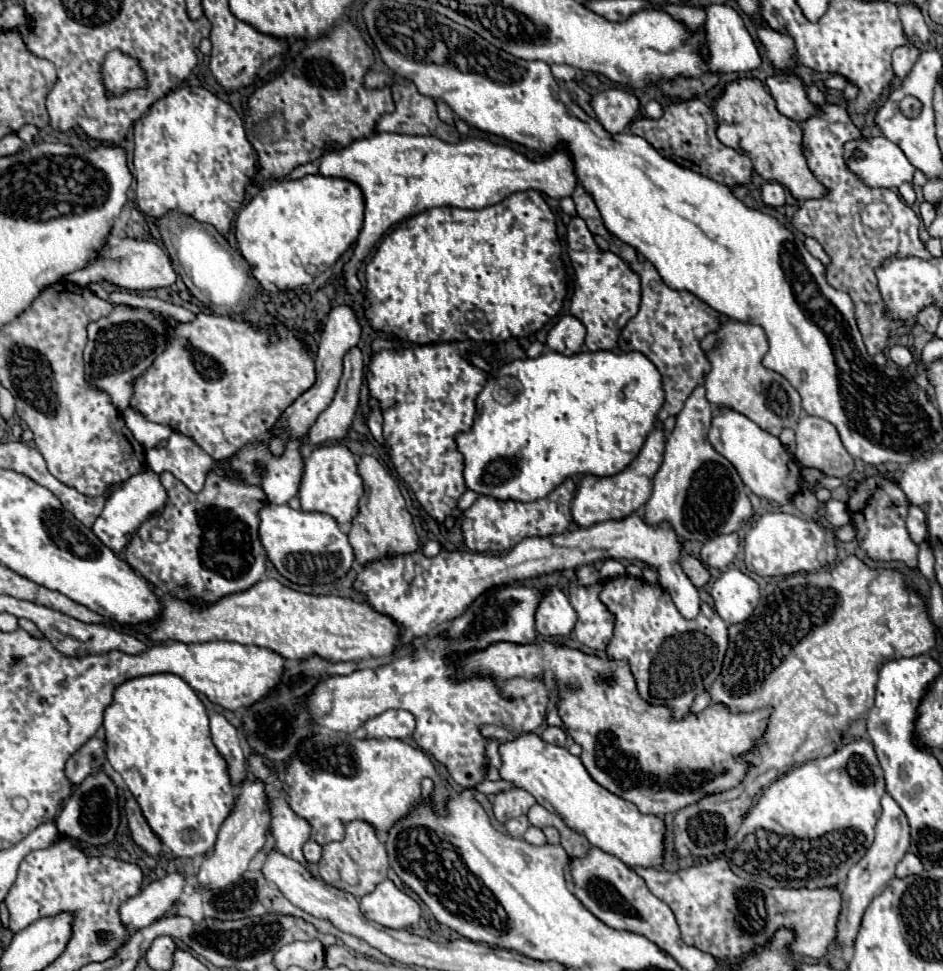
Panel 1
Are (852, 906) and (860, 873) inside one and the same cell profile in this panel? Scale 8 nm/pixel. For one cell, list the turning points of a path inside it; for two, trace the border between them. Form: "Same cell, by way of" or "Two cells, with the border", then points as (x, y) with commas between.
Same cell, by way of (854, 888)

